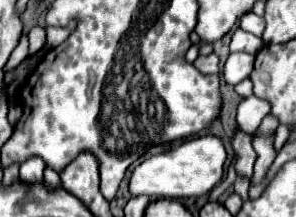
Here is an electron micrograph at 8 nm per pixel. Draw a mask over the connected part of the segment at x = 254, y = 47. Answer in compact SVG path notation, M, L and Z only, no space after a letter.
M241 28L235 30L233 40L231 40L231 52L249 52L249 54L257 54L261 48L265 46L265 42Z

